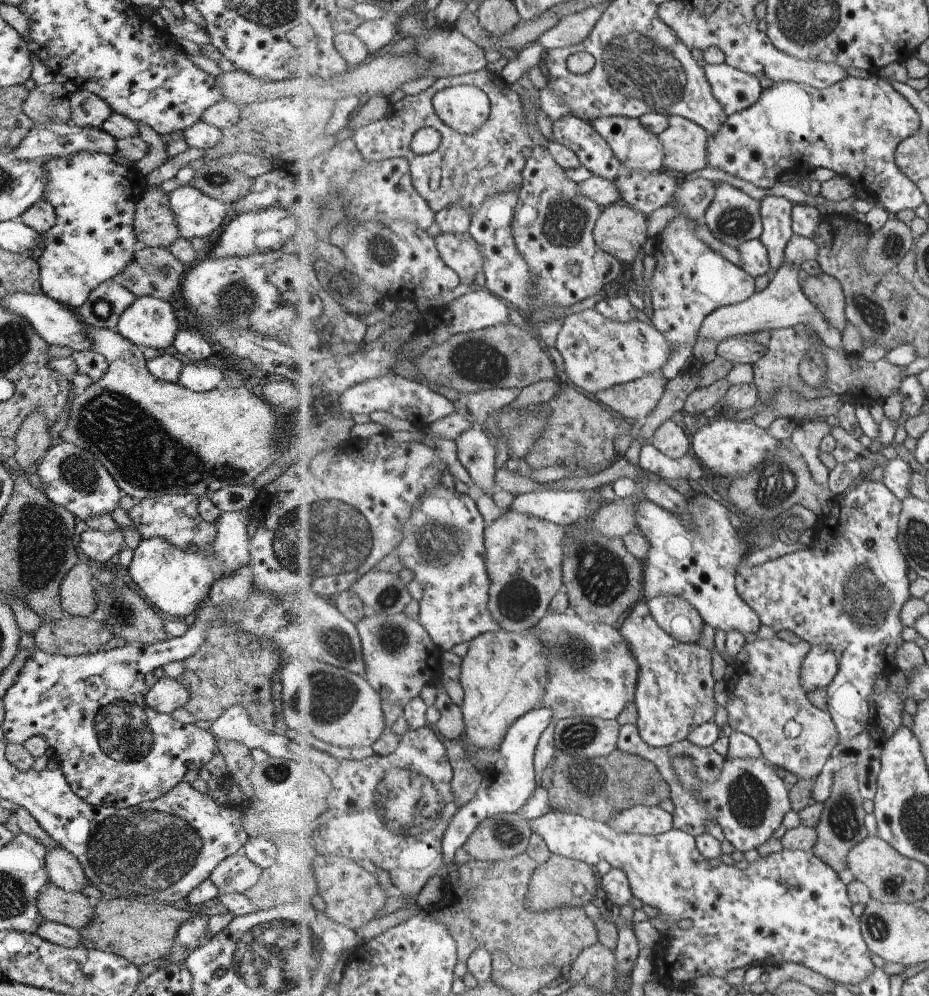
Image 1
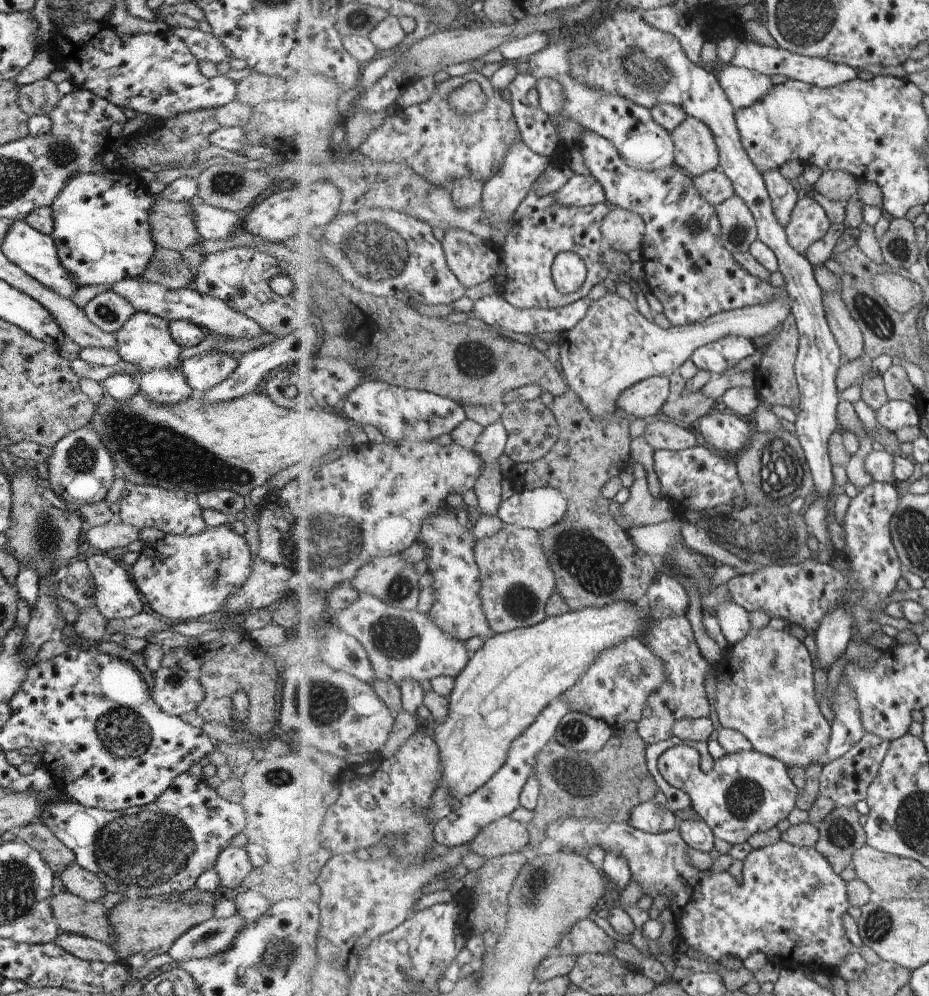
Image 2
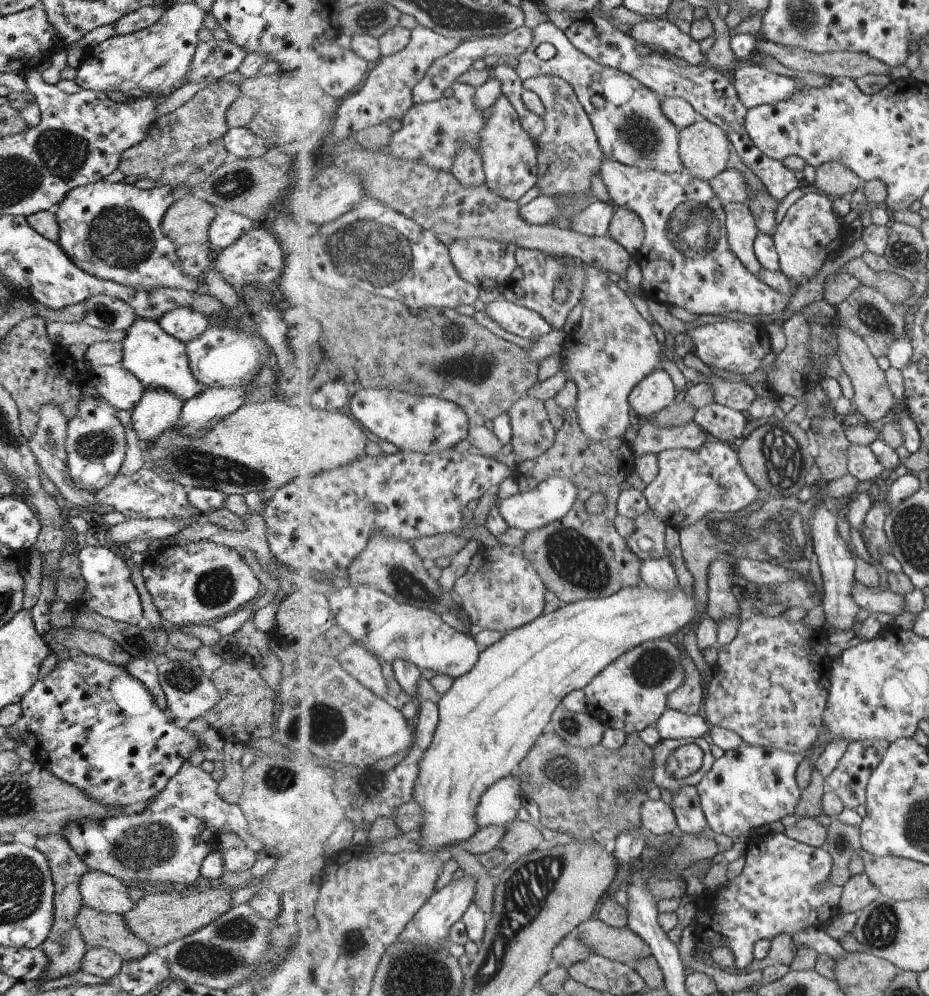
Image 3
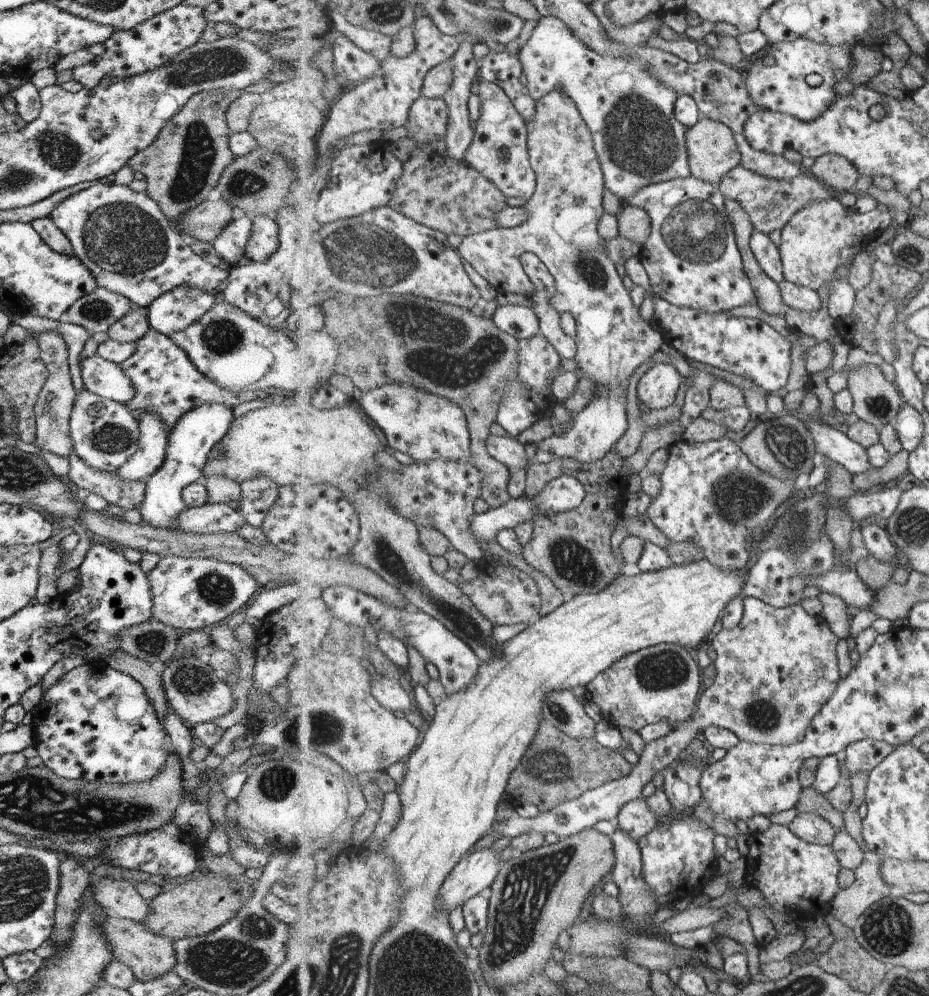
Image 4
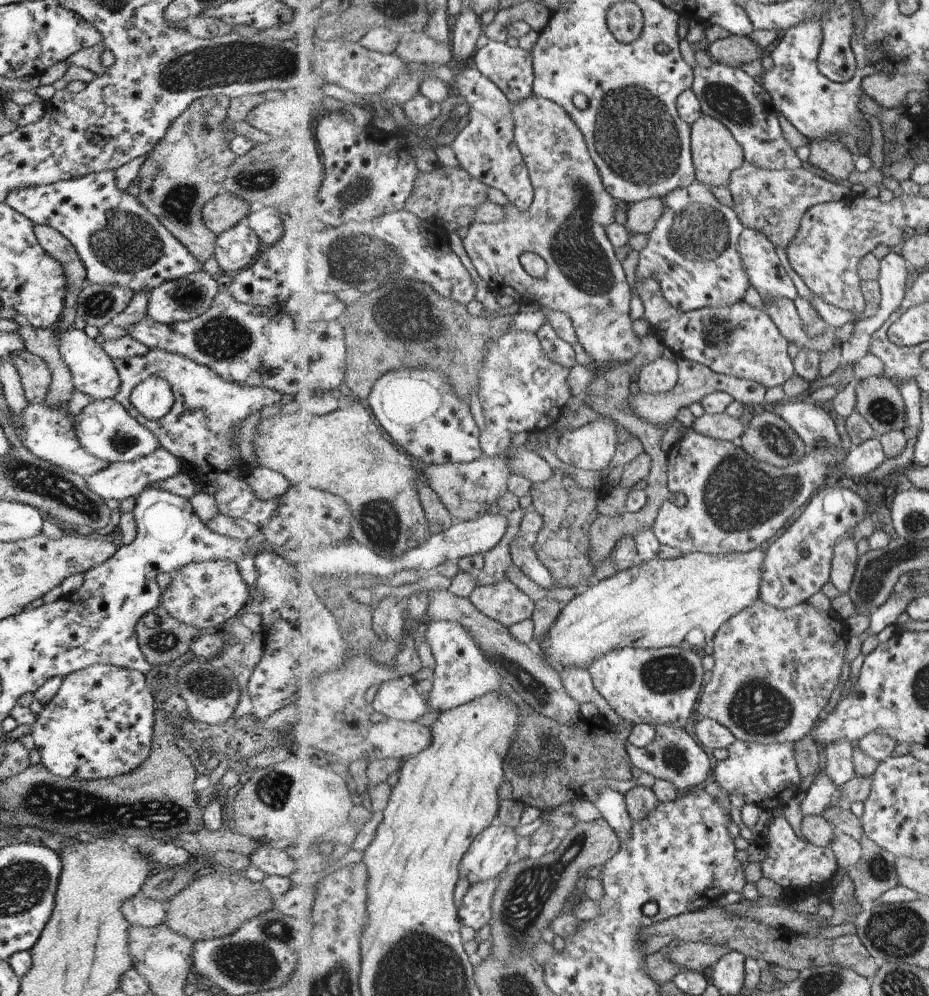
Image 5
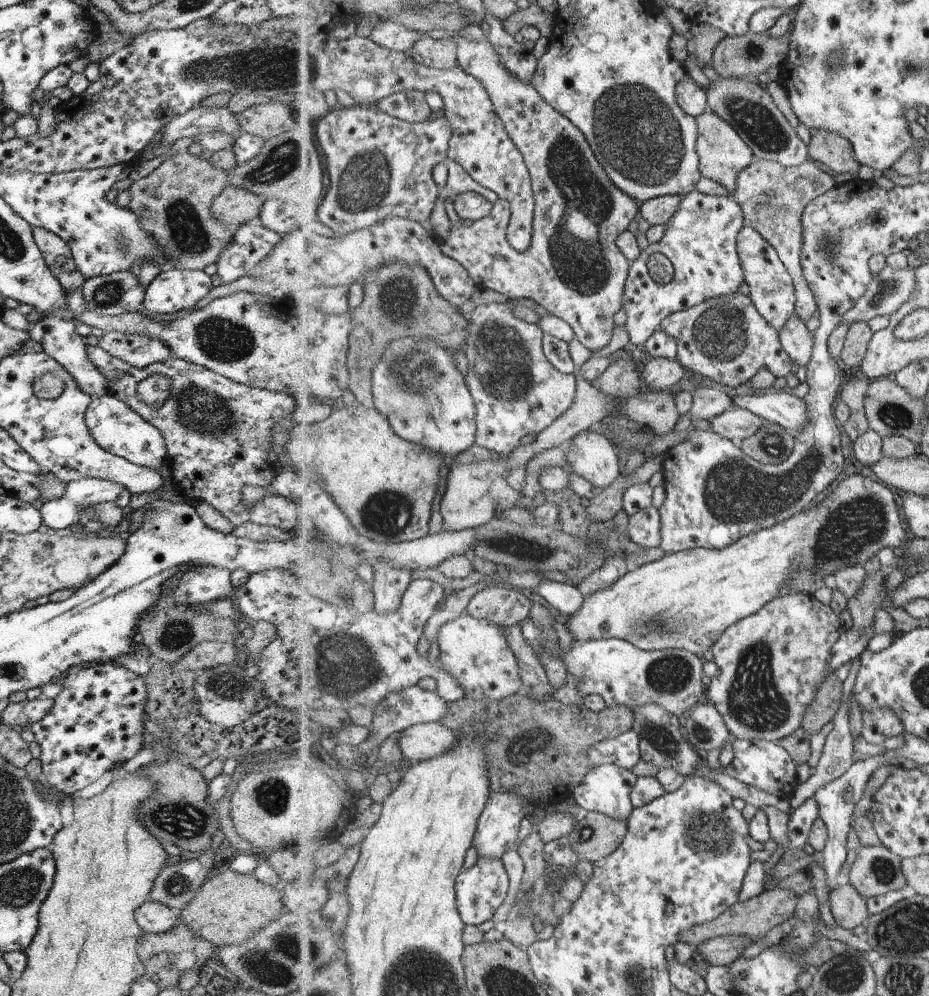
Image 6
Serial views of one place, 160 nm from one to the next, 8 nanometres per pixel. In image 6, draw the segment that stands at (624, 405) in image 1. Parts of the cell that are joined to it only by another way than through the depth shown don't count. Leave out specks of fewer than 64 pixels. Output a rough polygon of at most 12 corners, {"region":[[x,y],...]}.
{"region":[[652,357],[642,366],[646,388],[679,384],[685,370],[678,360]]}

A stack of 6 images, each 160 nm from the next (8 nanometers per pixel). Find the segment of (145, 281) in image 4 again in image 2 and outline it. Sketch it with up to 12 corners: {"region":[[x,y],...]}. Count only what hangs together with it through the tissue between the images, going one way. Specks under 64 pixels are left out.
{"region":[[106,166],[70,176],[48,206],[74,284],[135,279],[154,242],[149,207],[195,200],[158,195]]}

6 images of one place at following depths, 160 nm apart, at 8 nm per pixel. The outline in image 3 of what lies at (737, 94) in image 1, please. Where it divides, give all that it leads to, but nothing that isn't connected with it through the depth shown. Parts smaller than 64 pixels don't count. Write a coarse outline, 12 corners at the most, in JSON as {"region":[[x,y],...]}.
{"region":[[753,62],[730,74],[748,109],[789,99],[805,86]]}

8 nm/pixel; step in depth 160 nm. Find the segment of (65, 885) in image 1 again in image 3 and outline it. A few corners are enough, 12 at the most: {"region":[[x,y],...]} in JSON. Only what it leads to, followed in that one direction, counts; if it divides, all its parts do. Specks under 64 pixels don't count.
{"region":[[87,871],[78,880],[82,904],[122,915],[132,907],[115,877]]}

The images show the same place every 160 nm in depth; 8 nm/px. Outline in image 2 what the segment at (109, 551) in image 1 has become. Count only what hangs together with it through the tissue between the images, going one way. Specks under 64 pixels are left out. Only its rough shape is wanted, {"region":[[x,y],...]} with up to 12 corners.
{"region":[[116,519],[90,527],[82,547],[100,553],[137,539],[134,526]]}

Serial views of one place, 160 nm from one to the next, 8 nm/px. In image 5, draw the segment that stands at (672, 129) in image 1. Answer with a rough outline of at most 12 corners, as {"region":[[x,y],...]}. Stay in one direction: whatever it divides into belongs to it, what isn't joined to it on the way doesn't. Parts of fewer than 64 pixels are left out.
{"region":[[704,113],[692,124],[697,180],[728,187],[746,161],[722,120]]}

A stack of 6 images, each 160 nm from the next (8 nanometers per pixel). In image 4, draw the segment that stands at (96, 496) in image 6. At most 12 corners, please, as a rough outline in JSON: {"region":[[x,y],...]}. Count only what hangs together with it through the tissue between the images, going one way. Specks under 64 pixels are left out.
{"region":[[136,416],[137,450],[113,473],[145,480],[162,461],[167,425]]}

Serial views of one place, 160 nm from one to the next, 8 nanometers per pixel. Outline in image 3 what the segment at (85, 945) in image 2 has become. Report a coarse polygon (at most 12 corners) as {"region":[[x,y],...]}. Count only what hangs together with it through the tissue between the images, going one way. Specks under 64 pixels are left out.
{"region":[[88,947],[80,970],[115,979],[122,960],[103,947]]}

